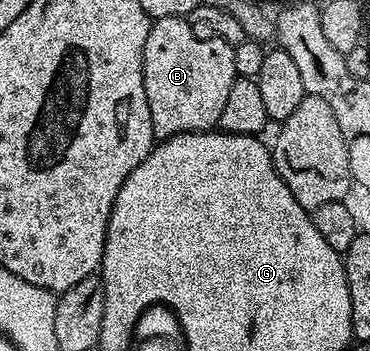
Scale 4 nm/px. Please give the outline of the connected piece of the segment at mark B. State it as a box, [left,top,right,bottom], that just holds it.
[142,16,238,138]

